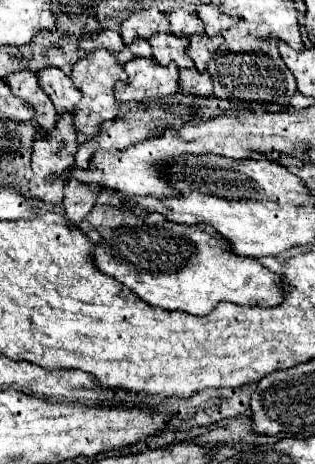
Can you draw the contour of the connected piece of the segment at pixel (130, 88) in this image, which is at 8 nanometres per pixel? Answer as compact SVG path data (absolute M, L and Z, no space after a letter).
M135 58L123 64L127 82L115 86L115 98L119 102L145 104L163 96L173 96L179 88L177 64L161 66L153 58Z

